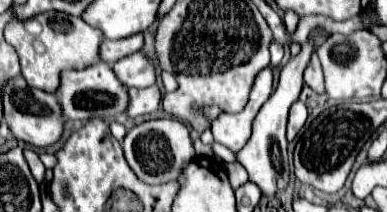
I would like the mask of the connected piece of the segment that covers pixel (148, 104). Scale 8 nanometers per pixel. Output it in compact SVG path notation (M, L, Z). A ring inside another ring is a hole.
M156 85L146 89L128 89L128 97L130 101L126 107L126 115L132 119L154 113L160 105L160 89Z

